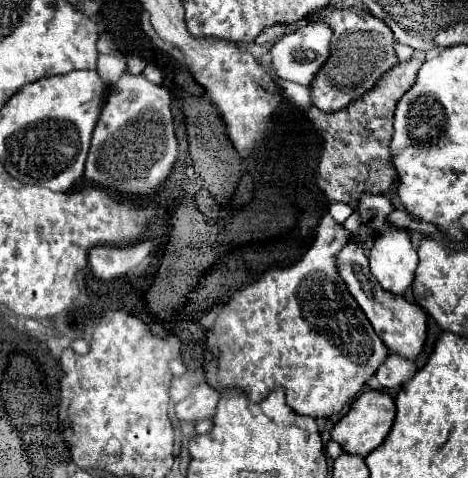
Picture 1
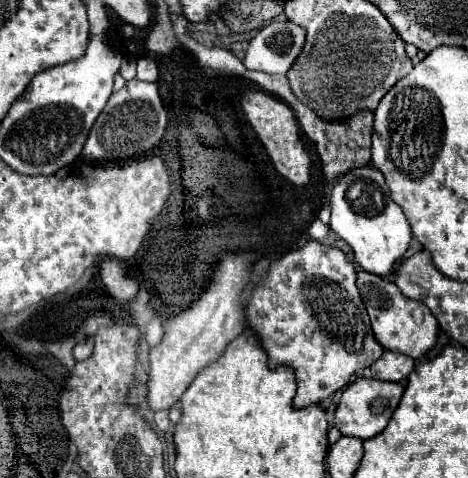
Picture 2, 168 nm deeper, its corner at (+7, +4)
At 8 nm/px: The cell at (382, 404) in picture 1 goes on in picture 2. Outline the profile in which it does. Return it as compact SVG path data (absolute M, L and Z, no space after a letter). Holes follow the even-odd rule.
M358 379L348 385L340 397L340 403L334 413L334 427L348 437L358 437L362 441L376 437L388 425L394 409L400 403L404 387L400 383L384 383L376 379Z

